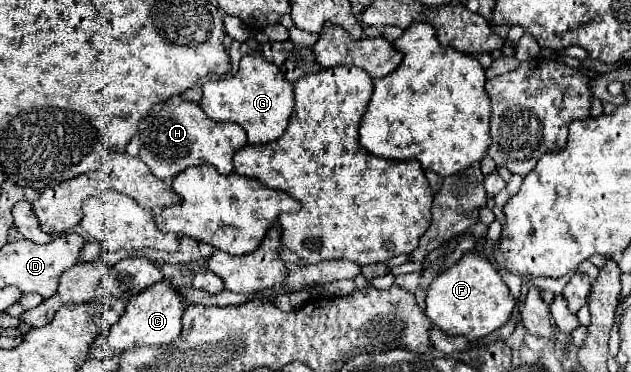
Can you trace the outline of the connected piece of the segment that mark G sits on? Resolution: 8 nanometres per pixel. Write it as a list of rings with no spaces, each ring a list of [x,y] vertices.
[[[246,55],[240,61],[240,71],[232,77],[220,79],[220,81],[208,81],[202,85],[204,97],[200,101],[200,107],[204,113],[218,123],[232,121],[240,125],[250,145],[262,145],[278,139],[286,127],[288,119],[292,115],[292,85],[284,79],[282,71],[274,67],[274,63],[262,59],[260,55]]]

